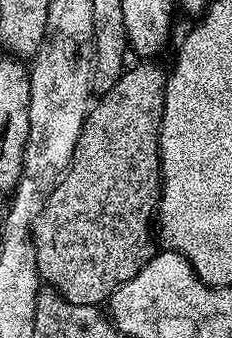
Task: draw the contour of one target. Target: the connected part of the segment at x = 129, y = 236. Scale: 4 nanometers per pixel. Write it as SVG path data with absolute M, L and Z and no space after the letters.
M138 60L135 63L135 66L127 65L123 69L122 75L116 80L116 84L109 86L103 93L106 95L99 102L97 99L91 105L86 121L82 123L80 140L76 140L76 148L70 161L70 167L67 168L66 175L56 184L52 196L48 196L40 216L36 216L34 251L36 252L38 277L55 294L59 294L61 298L77 306L98 306L105 303L114 291L122 287L128 280L132 280L132 276L136 276L136 272L140 272L140 268L144 268L144 264L148 264L156 253L156 238L152 233L152 223L156 218L158 199L162 196L162 165L158 155L158 130L162 127L162 108L164 106L167 71L161 70L156 64L157 61L154 60Z

